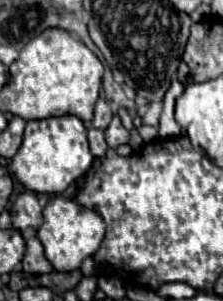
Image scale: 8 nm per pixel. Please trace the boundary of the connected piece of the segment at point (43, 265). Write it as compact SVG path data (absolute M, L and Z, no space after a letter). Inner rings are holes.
M39 238L27 240L27 252L25 252L25 258L23 258L23 270L29 272L29 274L45 274L45 272L53 270L51 262L45 258L43 244L39 242Z

